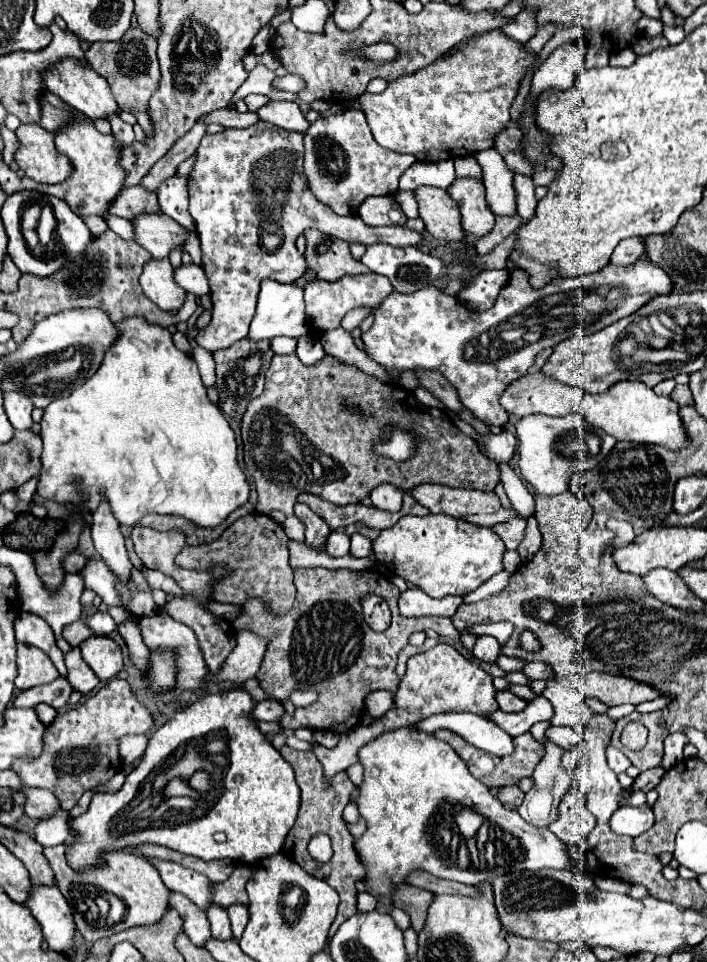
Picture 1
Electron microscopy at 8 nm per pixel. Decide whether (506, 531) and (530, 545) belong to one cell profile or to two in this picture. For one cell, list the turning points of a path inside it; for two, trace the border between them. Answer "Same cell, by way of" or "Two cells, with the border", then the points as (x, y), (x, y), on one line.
Two cells, with the border (517, 550), (525, 535), (525, 529), (527, 525), (526, 519)

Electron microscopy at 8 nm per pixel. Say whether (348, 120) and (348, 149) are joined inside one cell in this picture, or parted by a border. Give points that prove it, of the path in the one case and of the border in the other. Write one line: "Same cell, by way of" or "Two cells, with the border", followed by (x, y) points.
Same cell, by way of (344, 135)

